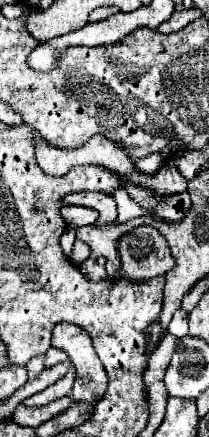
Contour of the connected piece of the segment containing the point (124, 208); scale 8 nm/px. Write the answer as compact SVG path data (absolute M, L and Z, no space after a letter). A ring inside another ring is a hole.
M117 187L115 191L115 203L117 203L117 209L119 209L119 217L117 217L117 223L125 223L133 217L147 217L147 215L155 215L153 211L147 211L145 207L137 205L121 187Z

